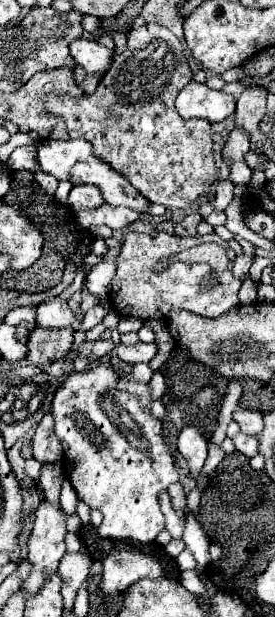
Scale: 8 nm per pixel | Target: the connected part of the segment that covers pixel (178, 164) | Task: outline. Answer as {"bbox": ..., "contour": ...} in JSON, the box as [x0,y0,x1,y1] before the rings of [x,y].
{"bbox":[43,23,217,209],"contour":[[[147,23],[127,33],[127,49],[117,55],[111,69],[91,95],[71,99],[69,95],[45,95],[43,105],[49,113],[61,117],[69,129],[71,139],[87,139],[93,145],[95,157],[103,159],[129,179],[145,199],[167,207],[185,209],[201,195],[209,195],[217,181],[217,169],[213,159],[213,129],[207,119],[183,119],[175,109],[179,91],[193,79],[189,63],[183,53],[183,43],[161,25]]]}

